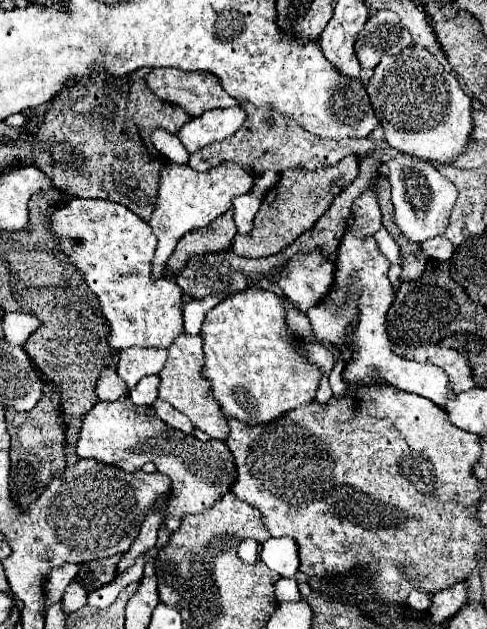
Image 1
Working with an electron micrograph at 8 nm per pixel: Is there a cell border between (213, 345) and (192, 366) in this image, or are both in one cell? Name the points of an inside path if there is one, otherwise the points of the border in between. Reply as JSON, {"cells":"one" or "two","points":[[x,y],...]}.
{"cells":"two","points":[[200,334],[203,339],[203,352],[205,353],[203,376],[210,380],[215,400],[218,401],[222,411],[227,416]]}

